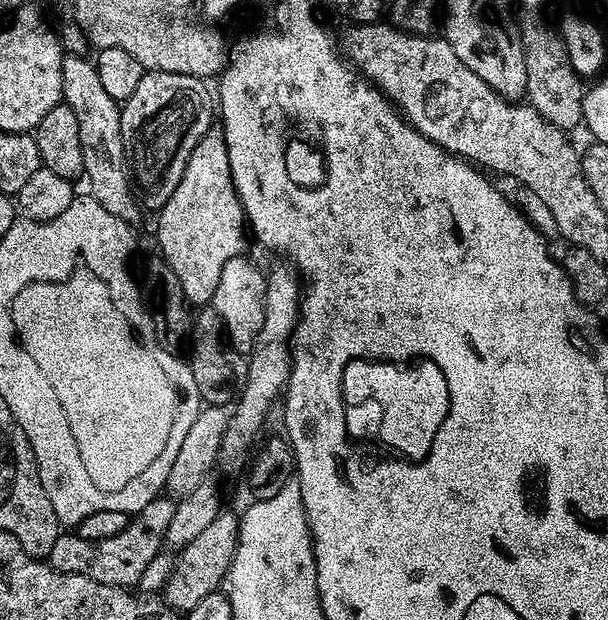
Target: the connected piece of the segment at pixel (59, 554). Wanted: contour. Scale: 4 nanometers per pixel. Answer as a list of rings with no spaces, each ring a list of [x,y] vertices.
[[[171,496],[154,498],[128,521],[124,530],[105,540],[90,542],[77,532],[60,533],[59,539],[53,544],[53,552],[49,555],[50,565],[63,574],[86,574],[101,584],[135,588],[139,581],[144,581],[149,562],[164,549],[166,529],[173,520],[176,505],[176,499]]]

